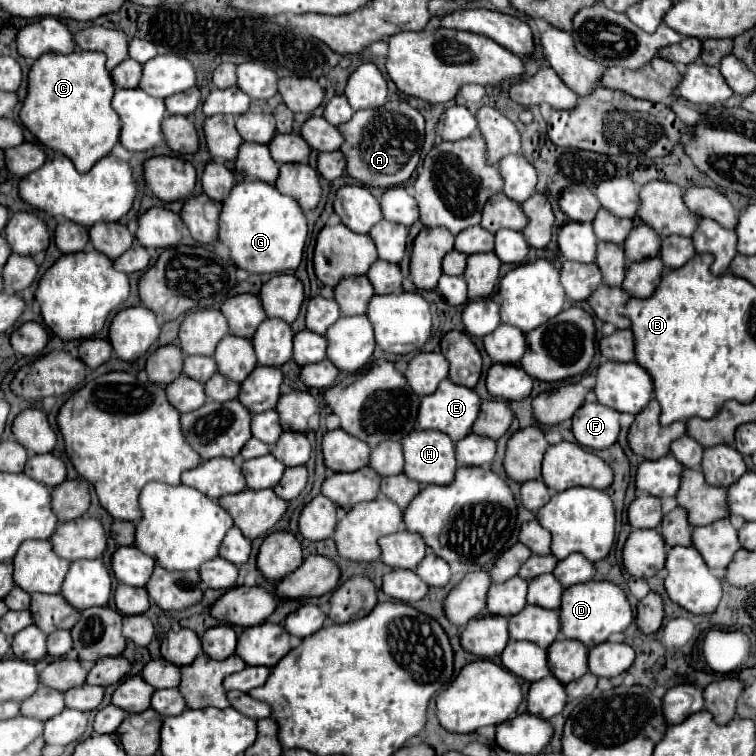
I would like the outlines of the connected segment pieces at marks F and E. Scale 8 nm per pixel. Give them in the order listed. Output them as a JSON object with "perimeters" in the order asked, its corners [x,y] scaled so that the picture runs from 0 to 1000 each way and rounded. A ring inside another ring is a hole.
{"perimeters":[[[[792,532],[771,534],[758,550],[758,574],[774,593],[798,595],[819,579],[819,545]]],[[[591,500],[581,508],[578,519],[573,519],[557,529],[549,566],[552,569],[581,569],[581,571],[589,571],[591,577],[597,577],[597,582],[607,585],[623,571],[623,566],[634,550],[634,540],[636,540],[636,526],[631,524],[628,516],[612,513]]]]}

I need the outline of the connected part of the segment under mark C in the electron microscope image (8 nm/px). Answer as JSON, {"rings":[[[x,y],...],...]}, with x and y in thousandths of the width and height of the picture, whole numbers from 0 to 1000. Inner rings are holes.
{"rings":[[[99,66],[94,71],[75,71],[75,69],[57,71],[41,87],[38,122],[25,151],[36,172],[44,175],[46,183],[60,196],[83,201],[104,228],[118,228],[128,212],[134,212],[149,198],[149,193],[157,188],[160,180],[160,159],[147,143],[152,108],[139,90],[139,79],[142,77],[136,74],[136,69],[110,69],[110,66]]]}

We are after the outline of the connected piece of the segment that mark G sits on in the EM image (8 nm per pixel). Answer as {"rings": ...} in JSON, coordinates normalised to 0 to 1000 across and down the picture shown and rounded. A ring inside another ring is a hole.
{"rings":[[[345,238],[316,241],[308,246],[300,265],[295,265],[290,317],[306,331],[306,341],[316,354],[337,362],[369,362],[390,357],[398,349],[406,317],[406,288],[396,267],[372,257],[361,243]]]}

